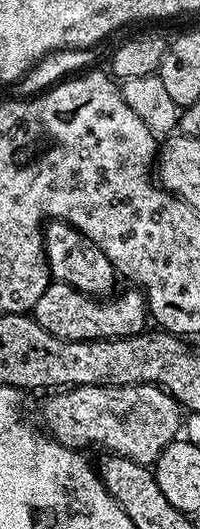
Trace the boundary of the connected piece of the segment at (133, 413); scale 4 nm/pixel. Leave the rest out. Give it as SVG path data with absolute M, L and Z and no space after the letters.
M151 383L83 385L50 395L41 407L43 427L64 447L102 447L102 452L152 468L163 449L178 438L183 408L163 387Z

